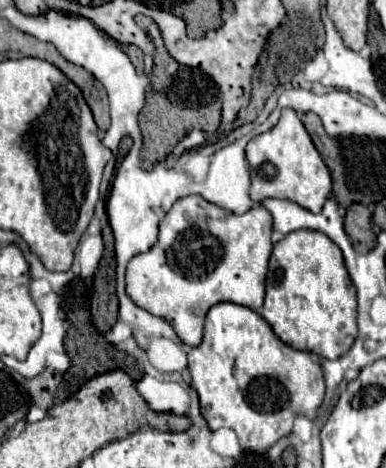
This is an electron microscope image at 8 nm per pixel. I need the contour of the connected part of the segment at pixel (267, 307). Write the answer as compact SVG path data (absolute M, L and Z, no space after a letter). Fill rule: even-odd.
M299 229L281 239L271 253L267 273L267 295L261 311L275 335L293 349L311 351L325 359L341 357L357 337L357 289L345 271L341 249L323 233Z

